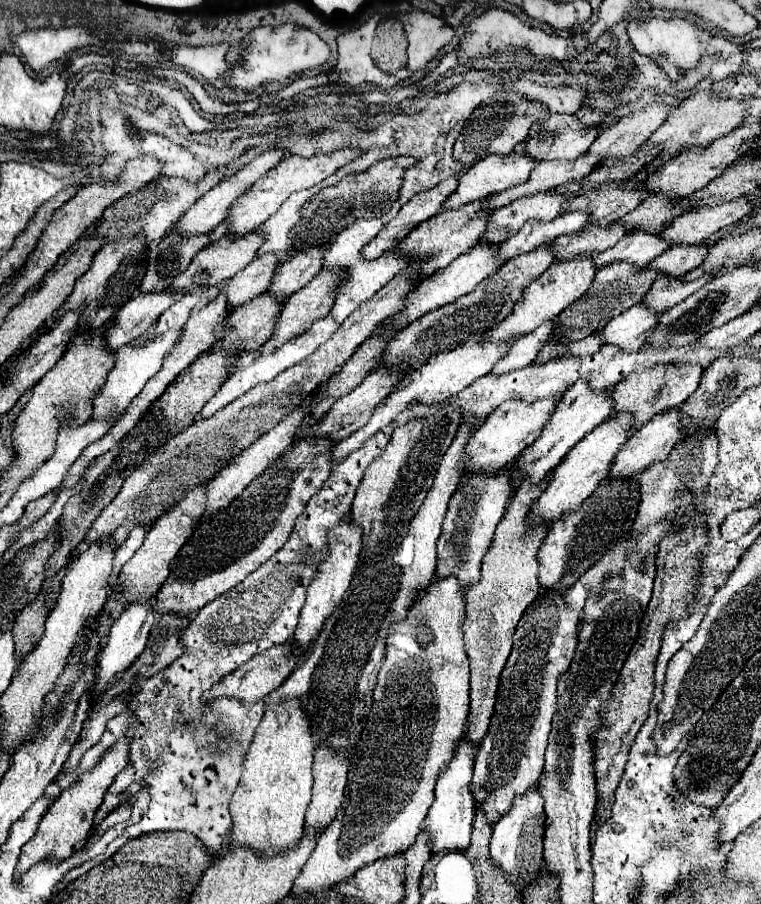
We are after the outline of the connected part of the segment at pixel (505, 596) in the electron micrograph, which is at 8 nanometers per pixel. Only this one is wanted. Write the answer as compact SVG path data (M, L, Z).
M553 470L547 472L547 476L539 484L531 484L529 480L523 480L519 490L511 498L503 520L497 526L497 532L487 556L483 558L479 582L465 588L467 620L463 624L463 632L465 632L465 652L471 662L471 712L469 712L467 732L471 740L477 744L483 740L483 734L487 732L487 726L493 714L499 674L511 652L511 638L513 638L515 626L519 618L523 616L525 608L539 594L537 552L549 528L543 522L539 526L533 526L527 532L525 524L531 520L531 508L535 500L547 490L547 482L551 480L551 476L553 476Z

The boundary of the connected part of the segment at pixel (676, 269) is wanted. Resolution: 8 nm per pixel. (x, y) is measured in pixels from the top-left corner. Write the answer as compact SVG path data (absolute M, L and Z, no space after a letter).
M677 244L667 252L663 252L663 256L657 256L649 266L661 270L663 274L681 276L701 266L709 254L709 248L711 248L709 244L689 244L689 246Z

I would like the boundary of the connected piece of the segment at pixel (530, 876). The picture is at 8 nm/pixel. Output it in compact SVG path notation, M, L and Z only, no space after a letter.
M531 788L523 796L515 796L509 812L493 826L491 836L491 858L499 868L505 870L509 880L515 880L519 888L525 888L531 880L535 880L541 858L543 858L543 838L545 834L545 812L543 798L539 796L539 788Z

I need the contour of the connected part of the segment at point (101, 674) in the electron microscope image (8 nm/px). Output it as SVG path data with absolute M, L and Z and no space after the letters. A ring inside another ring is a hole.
M155 596L143 600L143 602L131 602L127 604L127 608L121 612L119 620L113 622L111 630L109 630L109 638L107 638L107 644L105 648L101 650L99 654L99 672L97 672L97 684L95 684L95 692L99 690L105 690L117 672L125 672L133 662L135 658L145 650L145 644L147 644L147 636L149 636L149 630L153 626L153 622L157 620L157 612L155 612Z

